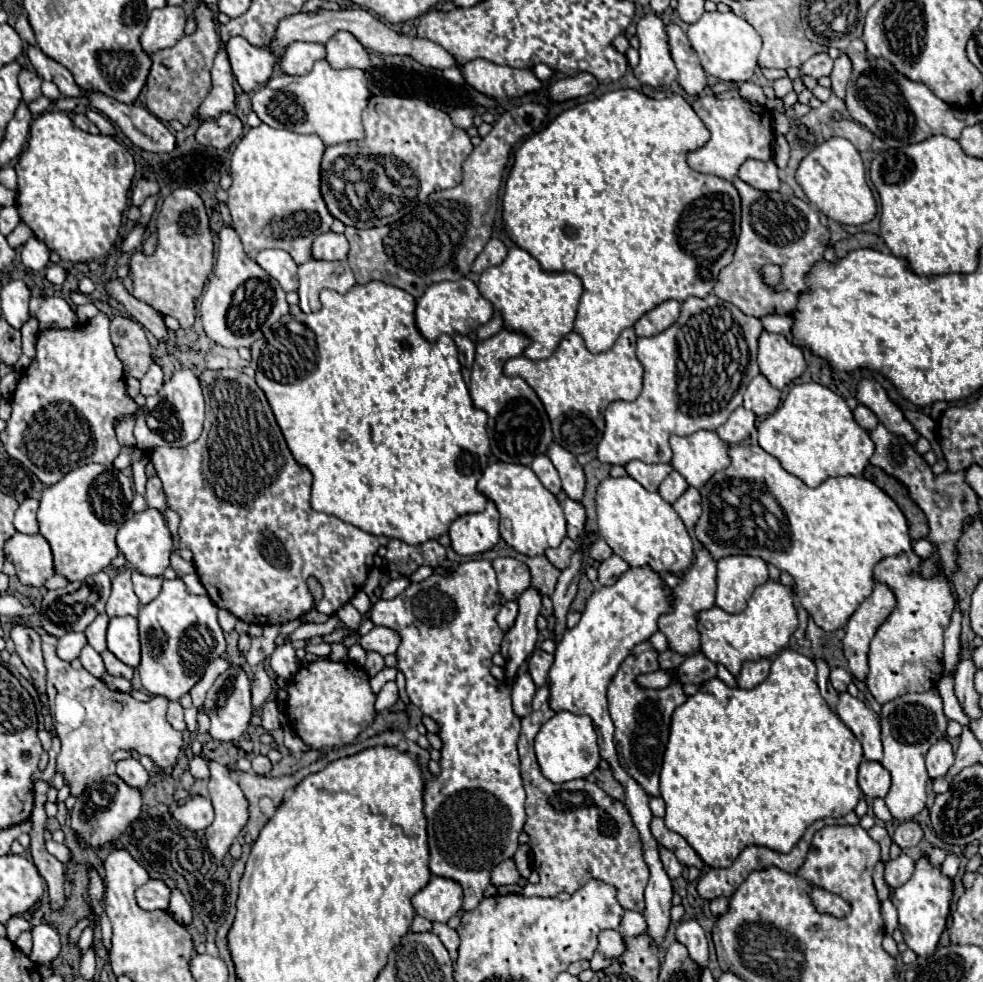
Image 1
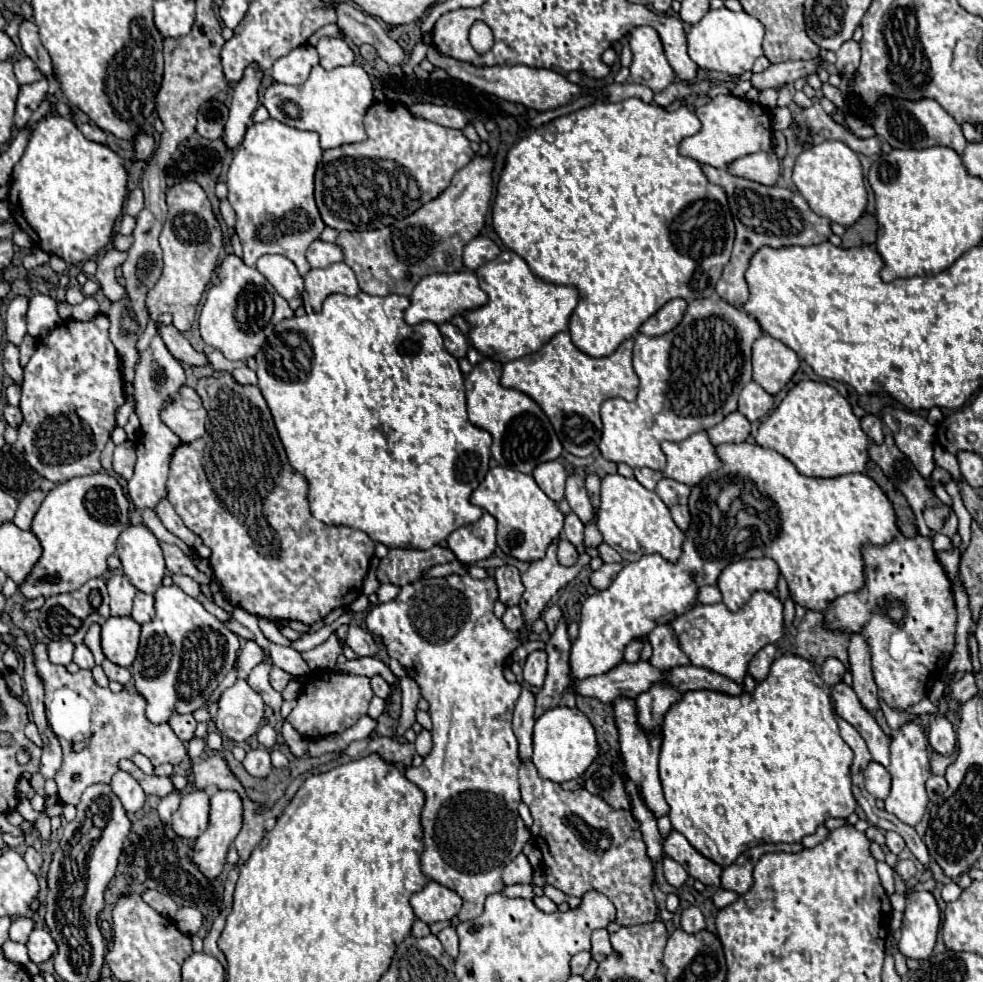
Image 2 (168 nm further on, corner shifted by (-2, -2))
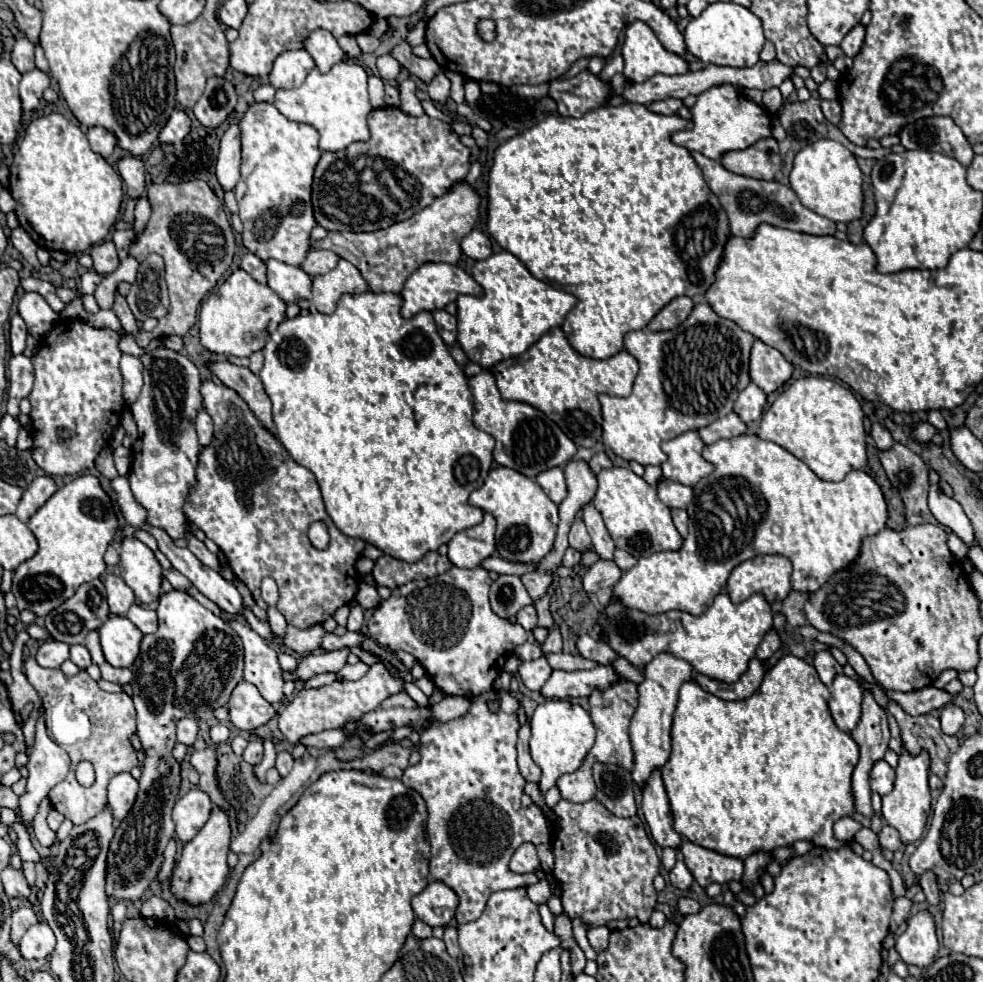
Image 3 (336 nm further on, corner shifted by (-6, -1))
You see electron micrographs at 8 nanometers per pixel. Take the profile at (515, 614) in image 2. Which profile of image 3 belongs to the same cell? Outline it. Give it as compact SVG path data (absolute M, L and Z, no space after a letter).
M527 605L523 607L519 613L517 613L517 623L525 629L525 631L533 631L533 627L537 625L537 611L533 605Z

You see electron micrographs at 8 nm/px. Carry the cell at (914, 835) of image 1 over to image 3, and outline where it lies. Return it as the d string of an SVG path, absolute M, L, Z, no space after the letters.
M883 825L877 837L879 837L879 843L881 843L883 849L889 849L889 851L903 849L903 843L899 839L899 833L893 827L889 827L889 825Z

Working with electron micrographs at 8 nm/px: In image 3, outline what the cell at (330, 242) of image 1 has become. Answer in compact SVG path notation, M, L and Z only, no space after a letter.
M315 249L315 251L309 251L301 269L311 275L311 277L317 277L317 275L325 275L329 273L331 269L337 267L337 261L339 257L333 253L333 251L325 251L325 249Z

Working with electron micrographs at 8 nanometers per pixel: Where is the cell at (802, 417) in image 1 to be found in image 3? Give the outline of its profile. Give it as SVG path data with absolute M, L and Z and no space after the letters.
M825 377L793 381L765 411L759 437L793 453L823 481L841 481L849 471L867 465L863 409L847 387Z

